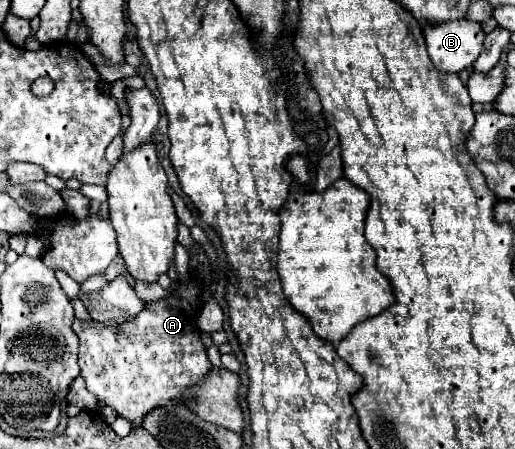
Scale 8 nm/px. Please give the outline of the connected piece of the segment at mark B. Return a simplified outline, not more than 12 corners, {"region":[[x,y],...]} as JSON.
{"region":[[468,18],[424,22],[434,66],[450,74],[472,68],[484,44]]}

